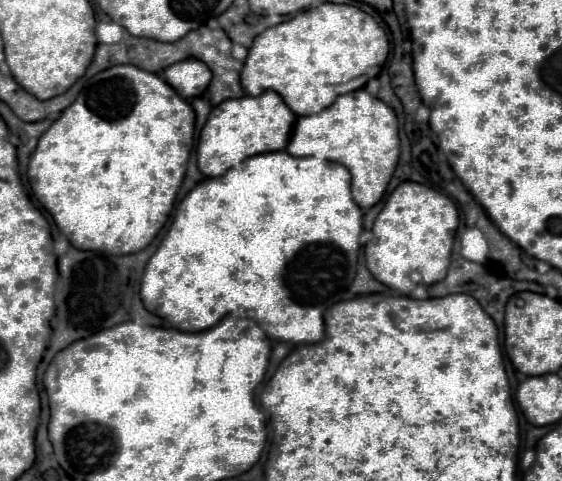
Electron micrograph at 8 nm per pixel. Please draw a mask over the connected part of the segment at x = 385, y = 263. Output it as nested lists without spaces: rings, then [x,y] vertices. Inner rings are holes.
[[[402,182],[388,196],[384,210],[378,214],[378,218],[374,222],[374,228],[372,228],[374,238],[364,248],[366,266],[376,280],[380,280],[382,284],[386,284],[392,290],[398,290],[402,294],[410,294],[416,288],[416,282],[412,282],[414,272],[418,272],[422,276],[424,286],[440,282],[440,280],[444,280],[448,264],[450,264],[450,252],[452,252],[456,228],[458,228],[458,210],[445,193],[429,186],[422,186],[418,182]]]

